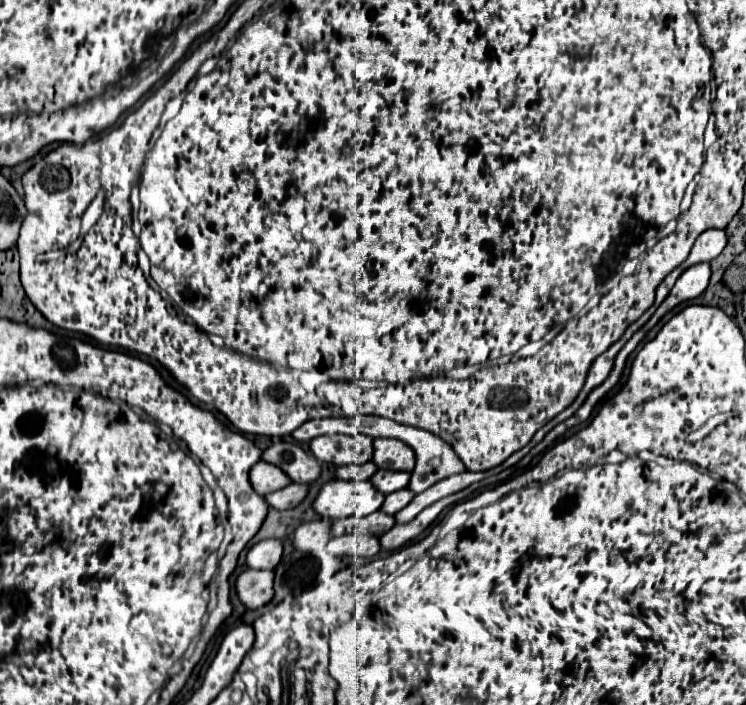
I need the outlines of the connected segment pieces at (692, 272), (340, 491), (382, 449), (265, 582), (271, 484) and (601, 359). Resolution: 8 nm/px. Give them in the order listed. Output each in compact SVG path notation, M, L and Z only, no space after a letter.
M700 262L700 264L690 266L690 268L676 280L674 288L670 290L670 294L668 294L666 300L662 302L662 316L664 316L668 310L672 310L676 304L700 296L700 294L706 290L708 280L710 280L710 264Z
M330 480L326 482L316 500L312 502L312 508L322 518L362 518L380 508L384 502L384 496L368 482L350 482L350 480Z
M376 438L374 440L374 464L384 470L402 470L412 472L414 468L414 452L400 440L392 438Z
M244 570L236 578L236 596L248 610L256 610L268 604L274 596L274 572L272 570Z
M260 460L250 470L250 484L258 494L264 496L264 494L270 494L270 492L280 490L286 484L290 484L290 478L286 474L282 474L282 470L278 466L272 466L272 464Z
M620 338L616 344L612 344L604 354L600 354L600 356L592 362L590 372L588 372L588 376L586 376L586 382L584 382L584 386L582 386L580 394L578 394L580 400L584 400L592 388L596 388L600 382L606 380L606 376L608 376L610 370L612 370L614 356L618 354L618 350L620 350L622 346L624 346L624 342L622 342L622 338Z

